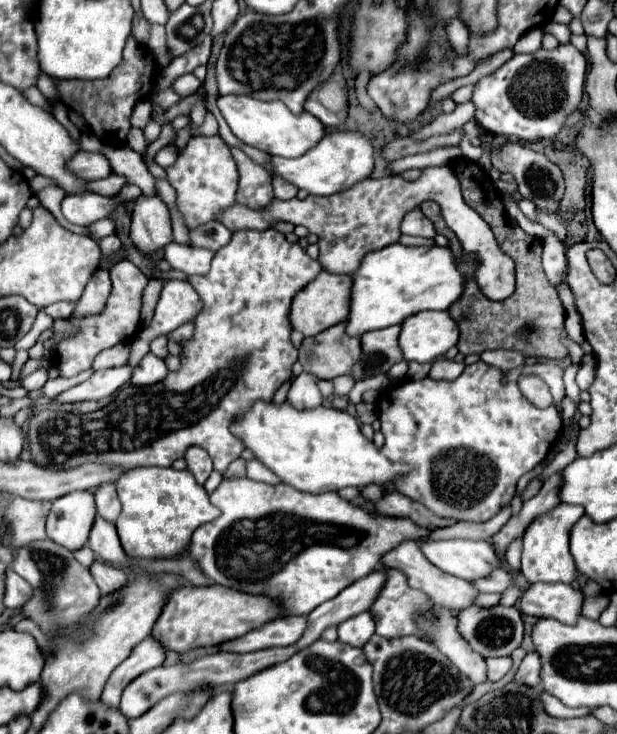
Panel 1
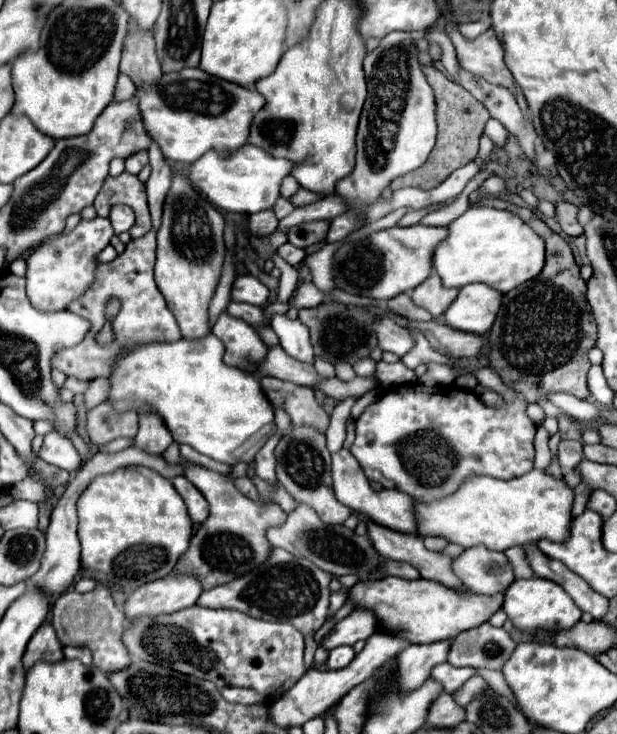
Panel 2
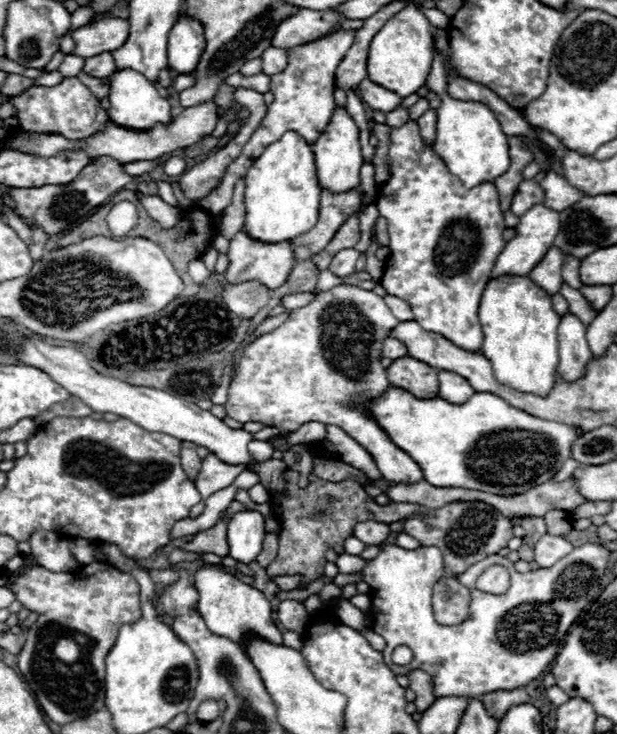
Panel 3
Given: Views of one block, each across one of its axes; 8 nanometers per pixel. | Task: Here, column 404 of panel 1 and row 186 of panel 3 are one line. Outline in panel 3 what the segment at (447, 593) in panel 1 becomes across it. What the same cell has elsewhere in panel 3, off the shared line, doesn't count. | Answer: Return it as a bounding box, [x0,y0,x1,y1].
[540,170,586,212]

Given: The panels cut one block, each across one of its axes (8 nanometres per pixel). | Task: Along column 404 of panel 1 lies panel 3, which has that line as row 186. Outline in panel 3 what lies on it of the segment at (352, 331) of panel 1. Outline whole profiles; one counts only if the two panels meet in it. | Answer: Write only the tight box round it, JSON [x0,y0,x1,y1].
[242,132,320,244]

